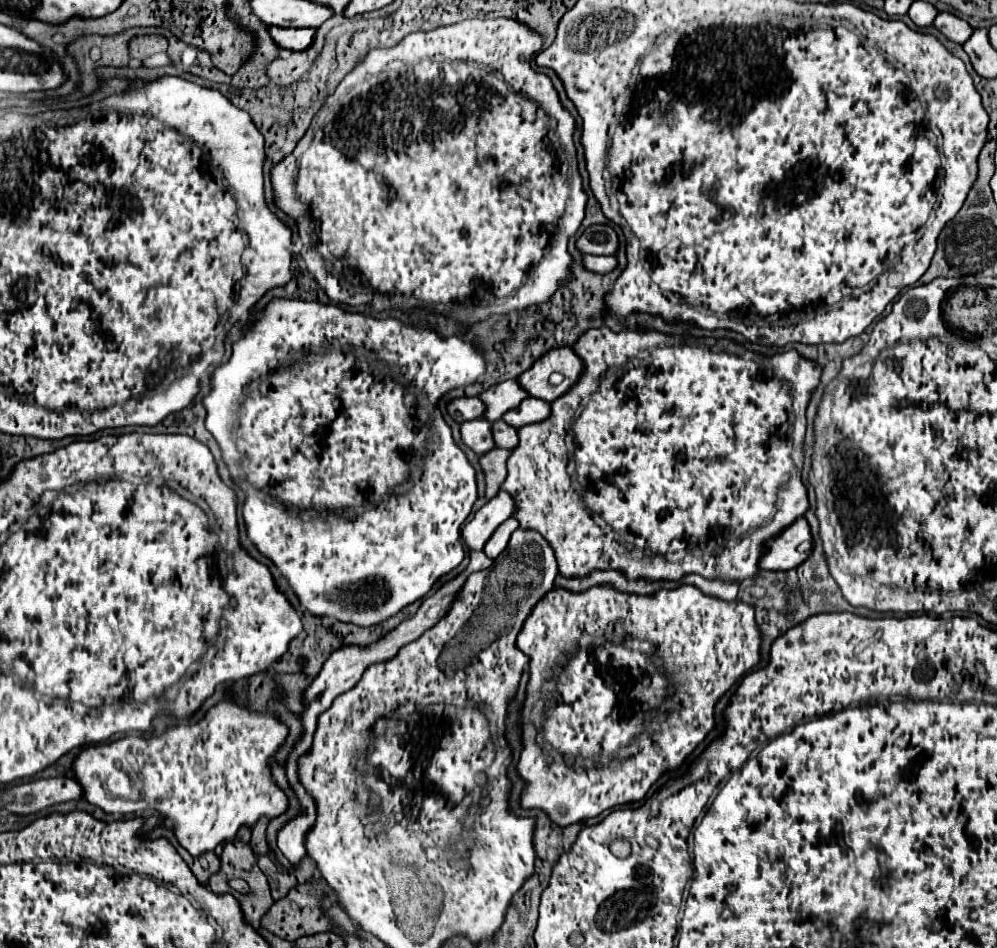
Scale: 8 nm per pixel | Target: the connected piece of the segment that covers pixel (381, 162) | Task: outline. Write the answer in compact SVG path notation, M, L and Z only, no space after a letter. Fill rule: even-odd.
M469 19L449 27L437 27L427 33L411 33L391 49L373 49L365 57L365 61L341 81L337 91L327 97L325 105L315 115L317 119L313 119L311 129L297 143L295 151L289 153L281 163L273 167L271 179L273 179L273 189L277 191L277 205L299 221L299 233L305 241L301 255L307 263L307 271L315 277L315 281L321 287L325 287L327 295L333 301L343 301L351 307L371 305L377 311L385 311L391 307L413 311L415 307L441 303L445 313L449 313L455 307L451 315L471 325L481 319L487 319L491 313L509 313L513 309L525 309L529 305L547 301L557 291L559 283L571 277L569 273L571 255L567 251L567 239L575 235L575 231L583 221L587 195L583 191L581 177L577 173L575 147L571 139L575 121L563 109L559 95L551 85L551 79L543 73L533 71L529 65L529 57L541 51L541 45L543 45L541 35L533 35L533 31L527 25L517 23L513 19ZM439 57L451 63L463 61L471 67L467 67L465 73L451 71L449 63L441 61ZM413 69L423 71L425 83L421 83L421 77L417 77ZM299 199L309 207L307 217L303 217L303 203Z

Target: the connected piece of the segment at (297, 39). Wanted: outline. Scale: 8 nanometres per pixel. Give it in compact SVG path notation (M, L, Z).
M269 27L269 33L277 41L279 47L303 51L313 43L317 29L277 29L277 27Z

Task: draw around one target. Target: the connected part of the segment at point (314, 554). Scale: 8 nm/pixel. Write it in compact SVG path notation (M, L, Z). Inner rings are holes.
M271 299L265 305L265 309L255 313L255 323L245 331L245 335L233 343L229 361L219 365L211 375L211 391L203 399L203 405L207 409L205 427L219 443L219 449L221 449L223 461L229 467L231 479L247 495L243 503L247 537L251 539L251 543L257 547L261 555L273 561L273 565L281 571L291 591L299 597L299 603L311 615L333 617L341 623L353 623L359 627L383 623L387 617L393 617L403 607L423 599L431 591L437 579L451 573L465 559L463 543L459 539L459 529L469 517L473 503L477 501L477 479L475 479L473 465L469 463L463 449L453 441L449 425L443 421L441 413L437 411L437 401L451 389L467 387L481 381L485 373L487 373L487 361L473 341L465 341L459 335L451 335L443 339L435 329L429 329L429 327L409 325L399 319L373 319L365 313L347 313L337 305L325 305L319 301ZM255 377L267 377L267 379L257 387L253 387L251 381L255 381ZM419 403L423 403L429 411L423 411ZM277 487L281 491L281 501L275 497ZM347 585L355 585L355 601L339 599L341 589Z

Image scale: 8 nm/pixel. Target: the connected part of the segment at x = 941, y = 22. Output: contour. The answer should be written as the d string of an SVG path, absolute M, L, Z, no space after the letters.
M939 13L939 15L935 17L935 23L933 23L933 25L935 25L949 41L955 41L955 43L959 43L959 45L963 45L963 43L971 37L971 31L973 31L973 27L971 27L967 21L955 17L953 13Z

